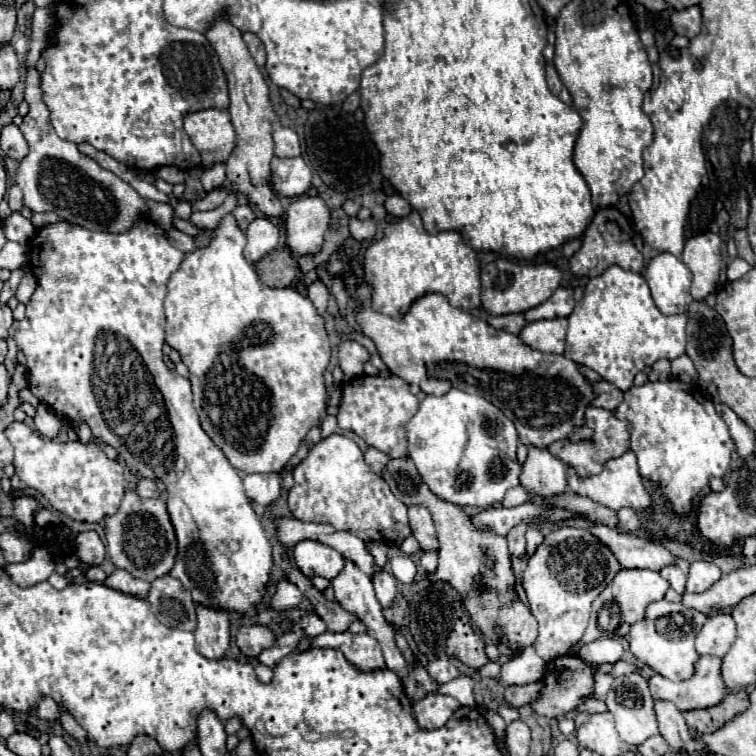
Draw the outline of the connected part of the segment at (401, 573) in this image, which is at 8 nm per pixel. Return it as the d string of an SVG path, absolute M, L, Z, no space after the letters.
M397 555L391 559L391 569L393 569L393 575L403 581L403 583L415 583L415 575L417 575L417 569L415 569L415 563L411 561L411 557L407 555Z

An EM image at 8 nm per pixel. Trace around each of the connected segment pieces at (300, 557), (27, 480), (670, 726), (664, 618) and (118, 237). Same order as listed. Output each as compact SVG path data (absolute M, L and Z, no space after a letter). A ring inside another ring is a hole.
M301 541L293 547L295 565L307 575L321 575L325 579L335 579L345 567L345 559L335 549L319 541Z
M13 421L5 429L5 435L15 449L13 467L19 479L27 487L37 489L59 513L75 521L99 523L105 515L119 509L121 497L125 493L125 467L119 461L109 459L99 441L63 443L41 435L27 423L19 421Z
M655 701L657 709L657 721L661 725L661 735L667 739L667 743L673 747L673 751L695 755L705 749L705 745L695 739L693 731L687 727L681 711L669 703L669 701Z
M659 601L659 617L651 619L645 617L643 621L635 623L631 627L629 633L629 643L631 643L631 653L641 661L647 663L655 673L671 679L671 681L683 681L689 679L695 673L695 661L699 659L699 653L693 647L693 639L697 637L697 633L701 631L701 627L705 625L707 617L703 613L697 613L695 609L687 609L681 603L669 603L669 601ZM673 613L681 613L685 617L685 625L677 627L675 623L671 623L671 615ZM665 623L667 627L667 635L663 629L659 629L659 625Z
M139 219L139 223L133 225L125 233L89 231L89 229L83 229L83 227L71 227L67 223L55 223L55 225L41 227L35 233L33 241L29 243L29 263L31 263L31 271L37 277L37 289L35 289L35 293L31 295L31 299L27 303L25 319L13 321L13 325L9 327L9 337L15 339L17 349L23 351L23 355L27 357L29 389L41 403L49 405L57 413L59 419L67 417L71 425L77 425L79 421L87 421L91 431L93 431L93 437L103 441L103 443L113 445L117 449L119 457L125 461L125 465L135 475L165 481L165 487L167 487L167 511L171 515L171 521L173 521L173 527L175 527L175 533L177 533L177 541L179 541L177 561L175 561L175 567L171 569L169 575L177 577L185 585L185 589L189 589L195 603L255 615L255 611L257 611L255 605L263 599L265 585L267 585L269 575L271 575L271 565L273 565L271 543L265 537L265 531L261 527L259 515L255 513L251 501L245 497L245 491L243 491L243 485L241 485L241 477L237 475L237 469L227 461L223 451L201 429L197 411L193 409L193 403L191 403L191 383L185 377L171 371L163 363L163 351L161 351L163 343L165 343L163 299L167 295L167 281L169 281L171 273L175 273L179 269L181 261L183 261L183 253L169 243L165 231L159 225L155 225L151 219Z

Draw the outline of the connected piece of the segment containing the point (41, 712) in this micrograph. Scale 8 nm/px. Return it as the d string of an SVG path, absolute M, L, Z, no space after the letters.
M43 695L37 703L37 715L41 719L59 719L59 707L49 695Z

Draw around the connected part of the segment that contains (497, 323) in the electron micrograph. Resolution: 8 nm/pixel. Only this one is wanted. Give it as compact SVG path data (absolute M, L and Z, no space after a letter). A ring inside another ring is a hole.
M501 315L501 317L487 317L487 321L495 329L505 329L509 333L521 333L521 329L527 325L525 315Z

